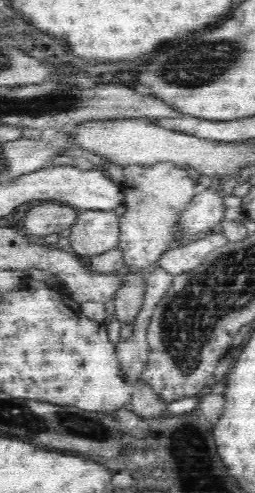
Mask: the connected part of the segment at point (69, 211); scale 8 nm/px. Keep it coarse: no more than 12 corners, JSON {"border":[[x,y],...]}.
{"border":[[44,201],[23,229],[38,238],[71,229],[79,211]]}

